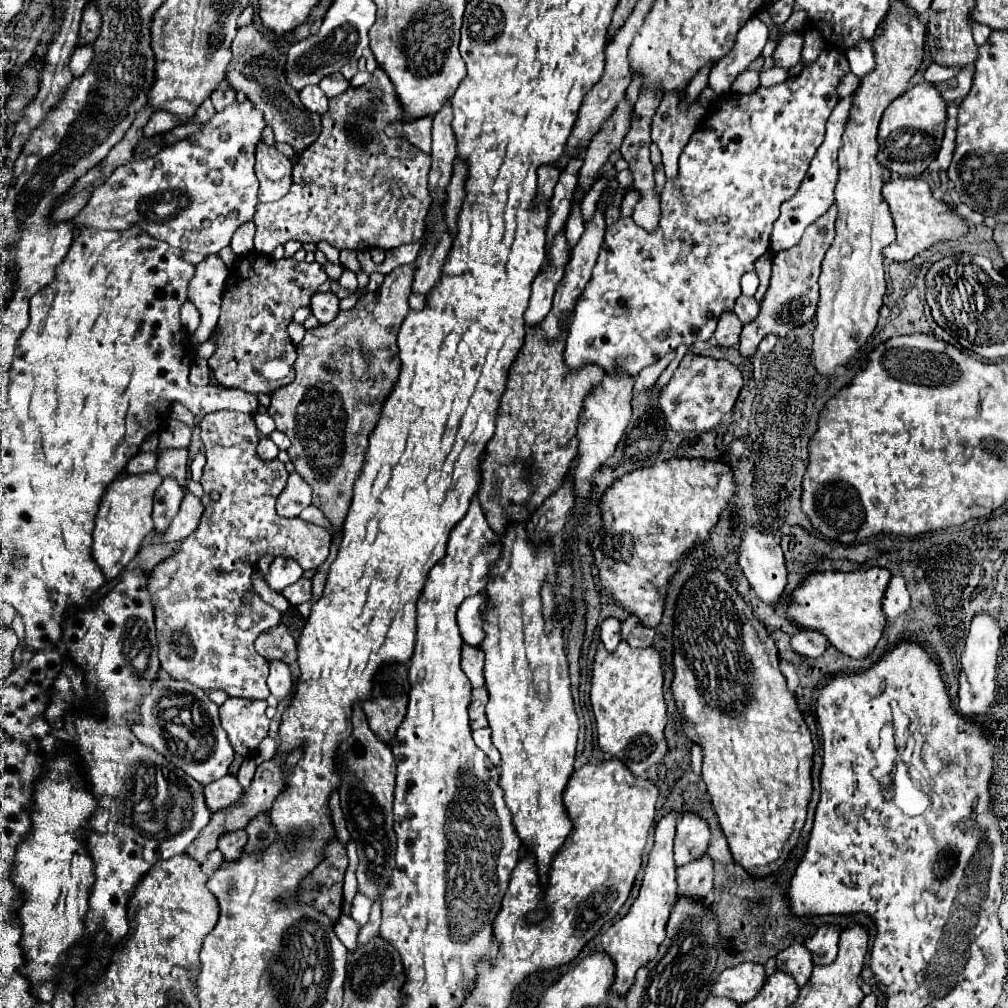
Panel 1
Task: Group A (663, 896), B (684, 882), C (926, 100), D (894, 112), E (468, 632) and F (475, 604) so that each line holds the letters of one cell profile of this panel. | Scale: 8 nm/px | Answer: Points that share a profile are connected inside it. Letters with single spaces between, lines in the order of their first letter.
A
B
C D
E F

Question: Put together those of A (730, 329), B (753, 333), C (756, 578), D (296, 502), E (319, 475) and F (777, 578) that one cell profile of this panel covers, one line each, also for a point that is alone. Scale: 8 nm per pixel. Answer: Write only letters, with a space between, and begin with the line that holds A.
A
B
C F
D
E

